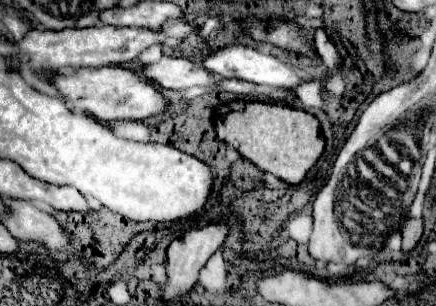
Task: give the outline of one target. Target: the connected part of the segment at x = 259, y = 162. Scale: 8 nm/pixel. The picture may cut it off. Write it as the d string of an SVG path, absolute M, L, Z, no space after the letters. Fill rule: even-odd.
M232 100L220 104L214 116L214 128L222 142L234 146L246 160L260 170L272 172L288 184L300 184L306 172L324 152L320 122L306 110L280 102L244 102Z

